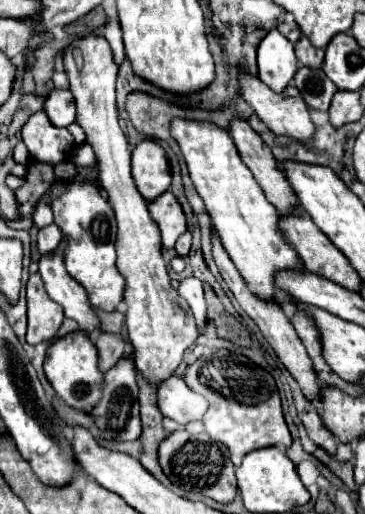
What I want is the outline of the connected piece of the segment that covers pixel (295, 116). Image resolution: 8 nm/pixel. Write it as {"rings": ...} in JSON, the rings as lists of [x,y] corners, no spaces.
{"rings":[[[240,70],[238,74],[238,84],[240,84],[240,94],[242,98],[254,108],[254,112],[258,114],[258,118],[276,134],[286,134],[286,136],[294,136],[296,140],[308,140],[314,134],[314,124],[310,120],[308,114],[308,106],[304,104],[304,100],[300,98],[298,90],[294,90],[292,86],[288,86],[284,92],[274,92],[270,90],[258,76],[248,74],[244,70]]]}

